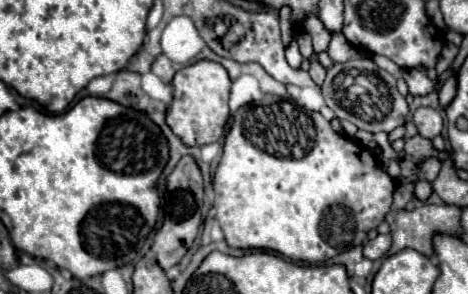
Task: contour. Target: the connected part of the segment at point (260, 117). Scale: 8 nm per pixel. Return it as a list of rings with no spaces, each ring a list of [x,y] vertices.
[[[263,98],[263,100],[257,100],[257,102],[251,102],[243,108],[239,108],[235,114],[233,114],[233,124],[231,124],[231,130],[225,138],[225,148],[223,148],[223,158],[219,162],[219,168],[215,172],[215,178],[213,178],[213,190],[215,190],[215,218],[221,226],[221,230],[225,232],[225,240],[231,248],[241,248],[241,250],[249,250],[249,248],[259,248],[259,250],[273,250],[273,252],[279,252],[291,260],[305,260],[305,262],[325,262],[345,250],[349,250],[351,246],[359,246],[363,244],[363,240],[367,238],[367,232],[377,228],[385,216],[389,214],[391,210],[391,204],[393,204],[393,192],[395,192],[395,178],[391,178],[379,164],[377,160],[373,158],[373,154],[361,146],[359,142],[343,136],[343,134],[337,134],[329,120],[323,118],[321,114],[317,112],[309,112],[289,100],[269,100],[269,98]]]

